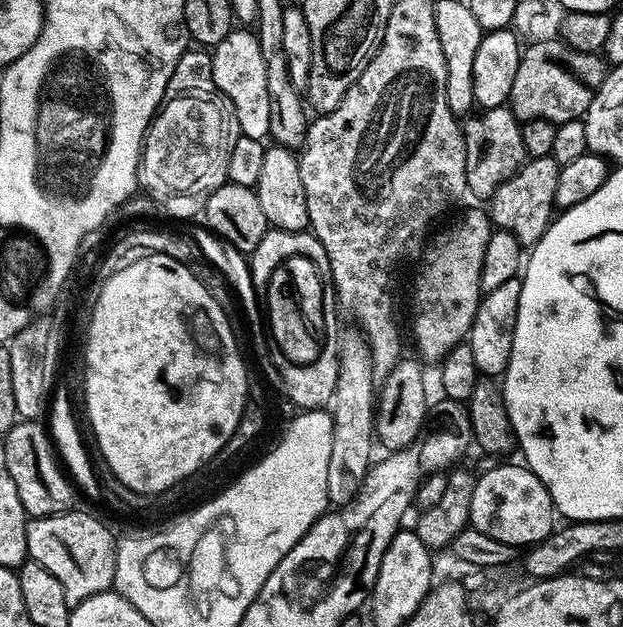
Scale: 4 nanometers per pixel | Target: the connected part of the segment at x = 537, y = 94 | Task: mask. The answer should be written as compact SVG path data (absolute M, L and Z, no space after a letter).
M561 40L531 42L522 51L522 59L516 68L516 80L512 80L509 105L516 111L519 119L543 118L555 124L573 122L581 119L592 104L594 91L600 88L604 77L604 62L598 54L585 54L573 50Z

